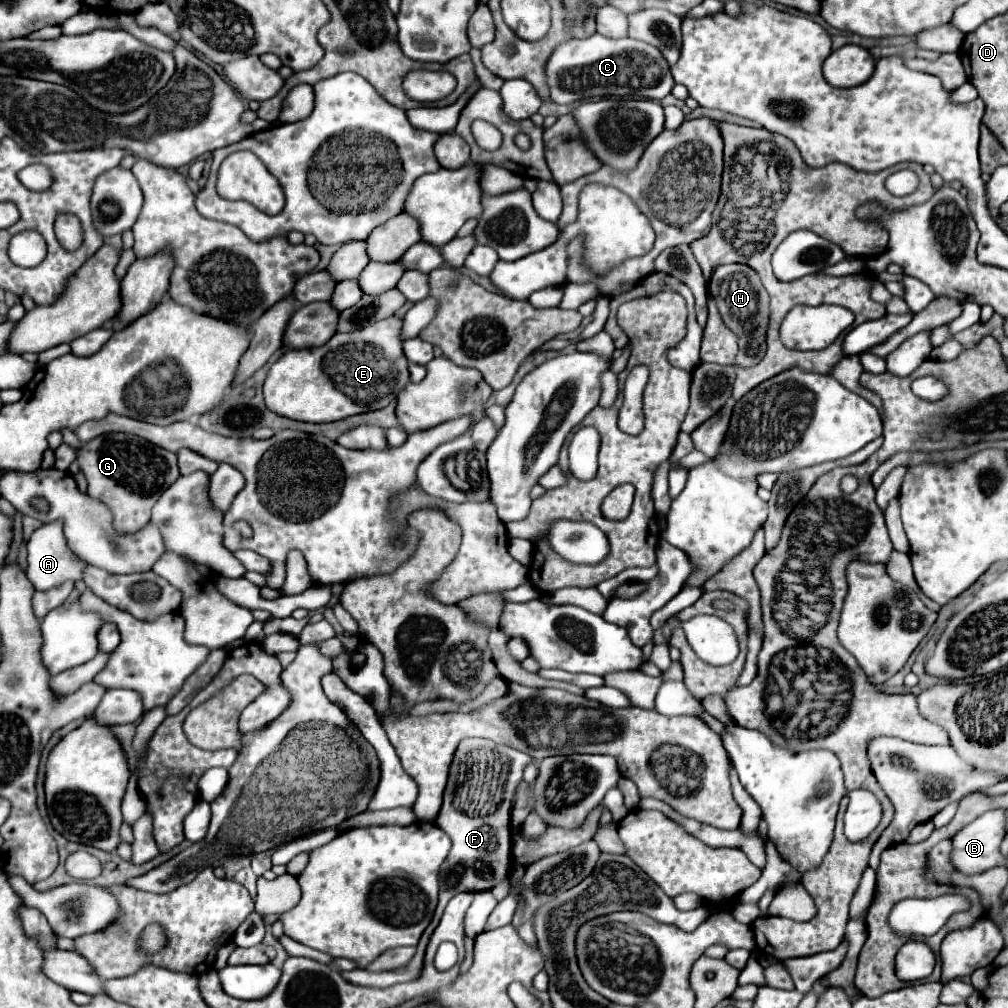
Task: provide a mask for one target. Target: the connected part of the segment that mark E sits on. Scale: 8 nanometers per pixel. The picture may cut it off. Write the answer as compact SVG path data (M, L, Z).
M388 317L354 333L336 333L320 347L288 349L268 371L264 399L270 411L288 419L330 423L384 409L408 381L408 359L402 351L402 319Z

